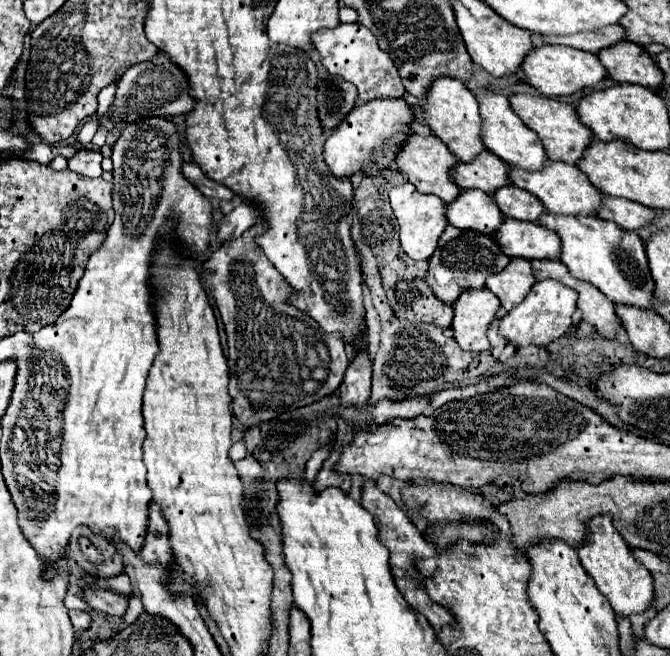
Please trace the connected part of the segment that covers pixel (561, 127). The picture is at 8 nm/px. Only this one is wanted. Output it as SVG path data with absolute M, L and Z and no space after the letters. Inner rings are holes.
M512 95L510 105L512 105L512 111L522 119L522 123L538 135L538 139L546 149L548 159L552 161L564 161L574 165L582 157L584 149L592 143L590 129L586 129L578 121L576 109L568 103L560 103L556 99L542 97L542 95Z

